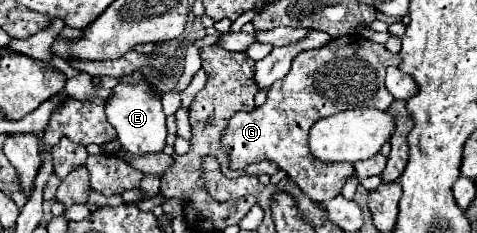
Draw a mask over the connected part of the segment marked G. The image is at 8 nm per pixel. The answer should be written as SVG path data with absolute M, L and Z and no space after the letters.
M360 34L334 38L322 48L300 52L292 60L290 72L282 80L276 80L272 84L268 98L262 106L254 108L252 112L240 110L228 120L228 124L222 132L222 138L220 138L220 148L222 148L222 152L228 154L230 170L242 170L248 164L268 160L268 162L276 162L282 170L286 170L288 178L294 180L300 186L300 190L314 202L322 202L322 200L330 200L330 198L338 196L340 188L344 186L344 180L354 172L354 168L352 168L352 164L318 166L318 162L314 162L314 158L310 158L310 152L308 152L308 130L316 120L326 118L336 112L344 112L344 110L352 110L352 108L386 110L394 102L394 98L392 98L392 94L388 94L388 90L384 86L384 74L386 74L388 66L396 66L396 64L398 64L398 54L392 54L390 50L386 50L384 44L366 40Z

